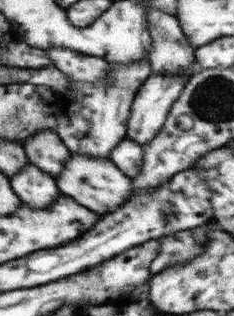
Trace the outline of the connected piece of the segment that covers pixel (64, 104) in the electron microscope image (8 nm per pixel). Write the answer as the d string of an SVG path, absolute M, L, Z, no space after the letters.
M147 60L122 64L111 62L109 66L108 78L100 82L89 85L87 82L69 81L66 77L69 85L64 91L56 92L58 119L54 131L70 153L108 159L111 149L126 137L134 97L152 71Z

